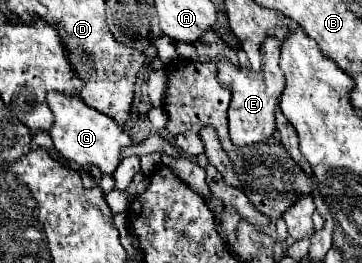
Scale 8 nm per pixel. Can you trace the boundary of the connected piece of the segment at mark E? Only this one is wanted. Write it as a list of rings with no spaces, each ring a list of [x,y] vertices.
[[[218,59],[218,77],[224,85],[232,91],[232,103],[228,109],[228,127],[230,127],[230,139],[236,147],[262,143],[268,137],[274,135],[276,123],[274,123],[274,109],[278,105],[278,99],[282,95],[282,89],[268,89],[264,83],[264,73],[248,71],[248,69],[236,69],[228,61]]]

